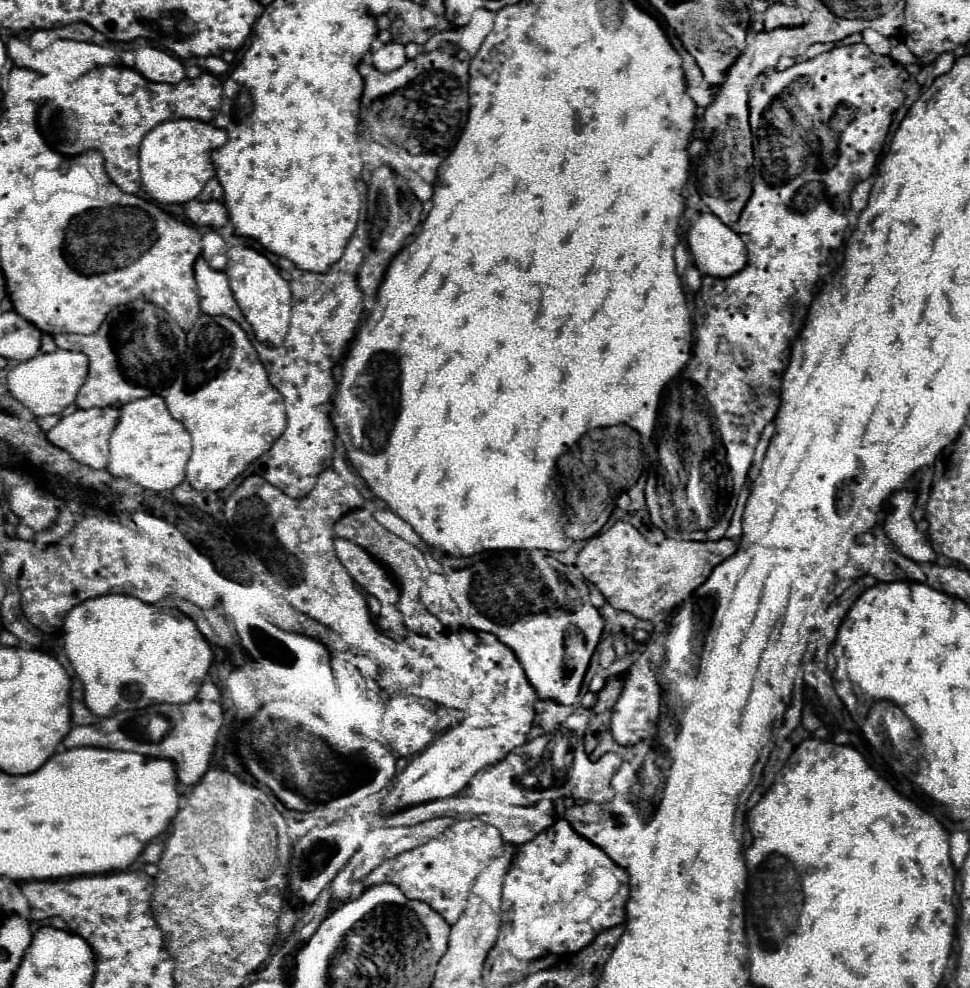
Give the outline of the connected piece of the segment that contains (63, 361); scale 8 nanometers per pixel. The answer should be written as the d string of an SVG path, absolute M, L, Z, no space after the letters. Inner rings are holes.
M54 350L50 354L36 354L34 358L20 362L8 372L8 390L22 402L34 416L60 414L66 406L74 402L78 388L86 376L86 356L70 350Z

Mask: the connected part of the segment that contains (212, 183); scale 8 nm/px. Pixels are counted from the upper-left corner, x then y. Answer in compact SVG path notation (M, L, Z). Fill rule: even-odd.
M210 178L208 180L208 184L204 186L204 190L200 192L200 196L198 196L202 202L210 202L210 200L220 200L222 198L222 188L220 188L220 184L218 184L218 180L216 178Z

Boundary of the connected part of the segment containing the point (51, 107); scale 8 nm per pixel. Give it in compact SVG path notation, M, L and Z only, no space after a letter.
M98 66L82 80L82 102L76 110L60 110L52 100L44 100L38 106L36 124L46 146L60 156L76 156L88 150L100 150L106 158L110 180L124 192L136 194L140 190L138 172L138 148L146 132L158 126L162 120L190 118L212 122L220 108L223 86L217 77L204 72L196 80L182 80L180 84L160 84L146 80L140 72L122 66Z

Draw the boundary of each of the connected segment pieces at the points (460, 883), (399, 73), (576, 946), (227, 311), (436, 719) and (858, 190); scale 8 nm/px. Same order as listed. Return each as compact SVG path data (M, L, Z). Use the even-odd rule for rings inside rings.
M458 820L452 822L442 836L380 864L364 878L362 884L368 888L392 882L402 888L408 900L422 900L424 904L430 904L430 908L442 914L448 924L454 924L466 910L466 896L470 892L470 884L474 884L474 876L478 876L478 872L482 872L494 856L498 856L498 848L502 848L502 838L494 826L480 820Z
M438 48L434 52L422 52L394 72L378 72L372 64L358 64L364 80L360 118L364 118L374 134L404 148L400 154L406 164L430 184L436 180L442 160L454 150L454 142L458 142L458 134L462 134L466 124L470 108L470 92L466 92L470 60L468 52L460 50L452 56L446 48ZM392 90L396 90L396 94L388 94Z
M554 820L546 832L514 848L514 864L502 888L502 910L510 910L512 918L500 928L496 946L518 960L532 960L546 952L578 952L598 932L624 920L626 900L626 870L576 834L566 820Z
M202 256L194 264L194 278L198 284L198 298L200 298L200 308L204 314L210 316L226 316L236 320L242 326L240 308L232 296L232 290L228 286L228 276L226 272L216 272L212 270Z
M396 696L388 702L386 712L382 716L382 736L394 754L400 756L416 756L424 750L442 730L452 726L450 710L436 702L416 702L414 698Z
M860 180L854 186L854 190L852 190L852 208L856 212L860 212L866 206L866 200L870 198L870 188L872 188L872 184L868 180Z

